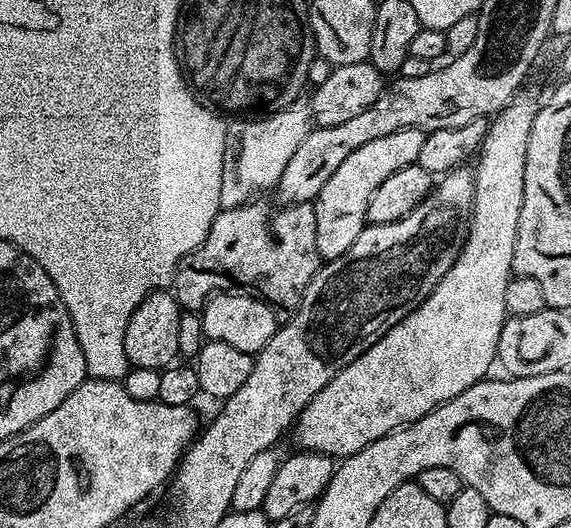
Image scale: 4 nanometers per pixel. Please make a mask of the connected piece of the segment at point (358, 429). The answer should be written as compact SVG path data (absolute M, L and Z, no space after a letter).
M518 94L510 100L505 108L502 108L500 112L492 117L491 123L485 130L485 140L481 143L479 155L476 157L476 160L478 159L477 172L474 171L472 173L473 207L471 219L468 221L467 235L464 238L464 243L460 248L457 259L450 269L447 270L442 280L435 285L433 292L417 308L407 313L396 324L392 324L386 332L381 333L370 344L367 350L363 350L363 354L359 354L345 368L341 368L339 374L335 374L335 378L331 378L331 382L327 382L327 386L323 386L323 390L319 390L319 394L315 394L315 398L311 398L309 405L301 411L301 415L295 421L295 433L297 432L302 449L310 452L321 452L324 456L334 458L350 456L367 446L371 446L371 442L375 442L379 438L391 434L397 428L404 428L406 424L415 423L416 420L423 418L427 413L434 412L440 404L445 404L451 398L463 394L463 390L467 390L473 384L478 384L480 380L484 380L490 375L489 367L495 364L497 360L499 334L507 319L504 298L506 297L506 289L511 279L511 273L513 272L513 251L515 250L515 242L517 241L519 210L523 210L523 174L525 173L525 159L527 158L527 142L531 134L531 126L535 122L535 114L538 107L539 100L536 100L535 97Z

